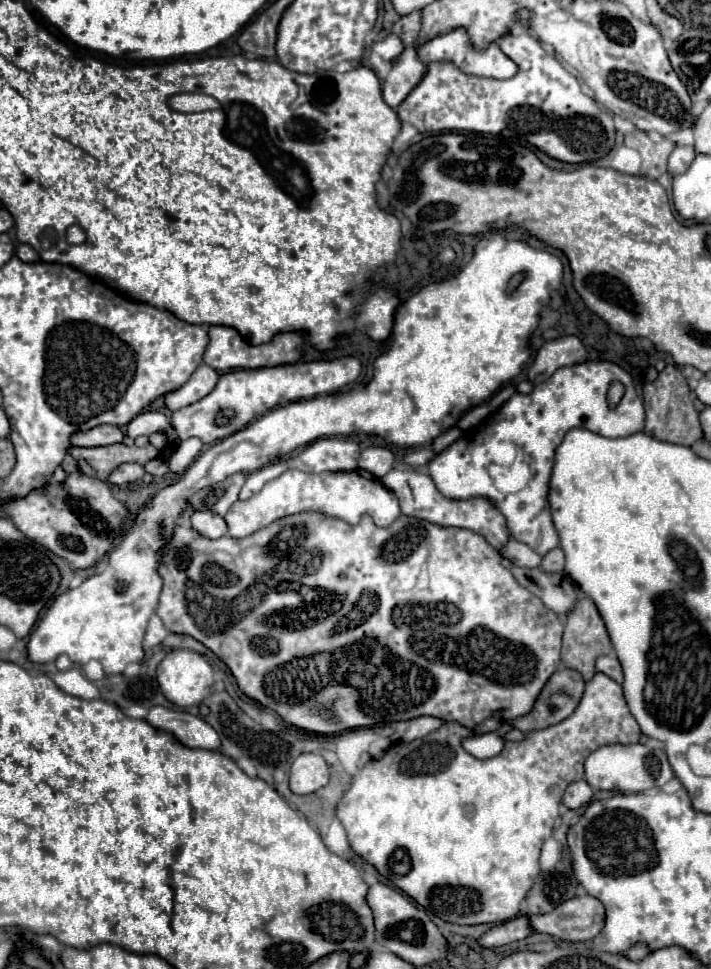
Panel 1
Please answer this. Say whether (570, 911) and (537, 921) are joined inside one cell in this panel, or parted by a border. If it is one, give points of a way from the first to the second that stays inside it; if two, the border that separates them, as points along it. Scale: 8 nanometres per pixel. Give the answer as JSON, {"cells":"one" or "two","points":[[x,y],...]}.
{"cells":"one","points":[[554,915]]}

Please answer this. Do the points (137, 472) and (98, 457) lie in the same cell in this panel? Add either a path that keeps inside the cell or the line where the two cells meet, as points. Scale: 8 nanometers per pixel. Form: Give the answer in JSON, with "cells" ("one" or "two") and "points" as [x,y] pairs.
{"cells":"two","points":[[108,481],[109,474],[112,474],[113,470],[116,470],[121,464],[137,463],[141,464],[141,466],[144,466]]}

